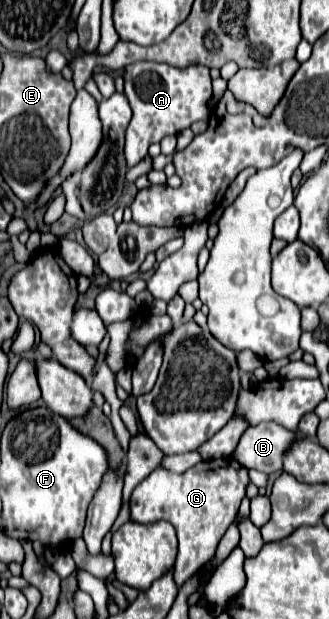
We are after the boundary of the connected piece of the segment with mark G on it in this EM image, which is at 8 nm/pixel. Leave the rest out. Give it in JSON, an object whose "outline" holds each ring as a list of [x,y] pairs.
{"outline":[[[220,458],[200,462],[182,474],[160,466],[134,488],[130,496],[130,520],[140,524],[166,520],[178,532],[178,560],[174,566],[174,582],[178,588],[200,572],[210,558],[214,558],[220,538],[238,514],[248,482],[250,478],[244,466],[232,458]]]}

